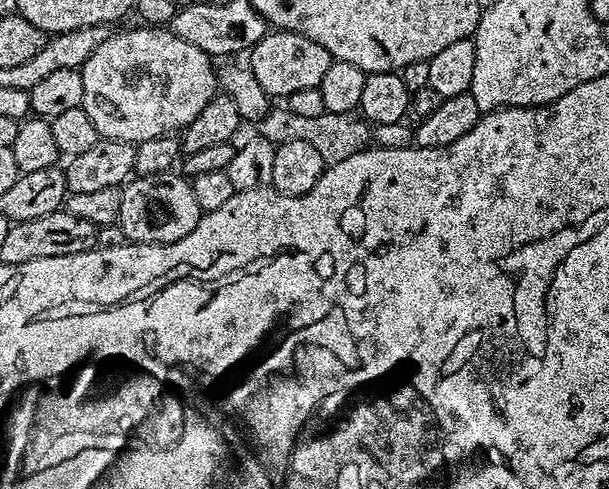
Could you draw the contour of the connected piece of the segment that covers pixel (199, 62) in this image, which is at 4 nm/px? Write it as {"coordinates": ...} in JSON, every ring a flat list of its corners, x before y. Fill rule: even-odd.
{"coordinates":[[137,26,138,28,130,28,127,32,115,31,110,35,103,44,98,46,96,50,88,57,80,69,84,78,84,98,82,99,82,109,88,114,88,118,92,118,92,126,96,126,99,137,104,140,119,140,120,142,128,142,135,146,142,144,148,138,160,138,171,134,181,133,196,118,196,114,200,114,200,110,204,110,204,106,208,106,208,102,219,91,218,77,216,75,216,64,212,57,204,50,196,50,196,46,192,46,192,42,184,42,184,38,180,38,172,30,167,30,162,26]]}

